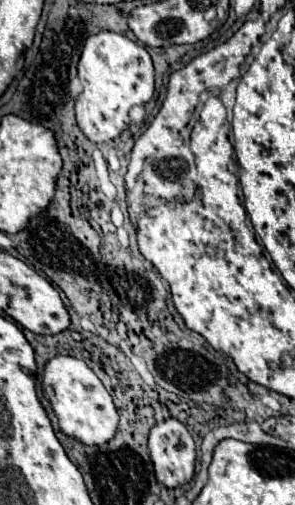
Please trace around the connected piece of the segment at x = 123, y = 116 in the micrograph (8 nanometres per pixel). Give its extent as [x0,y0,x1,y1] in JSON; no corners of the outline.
[74,31,154,143]

